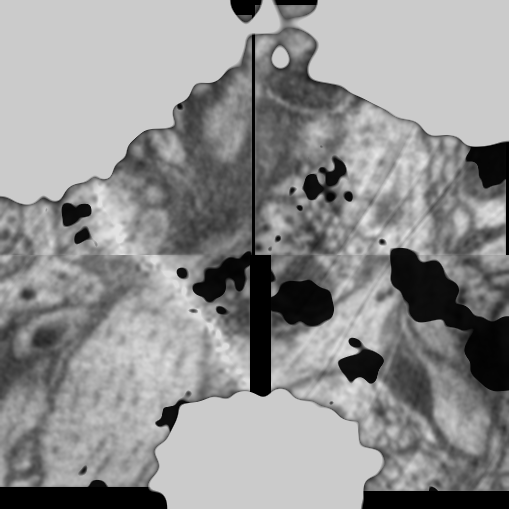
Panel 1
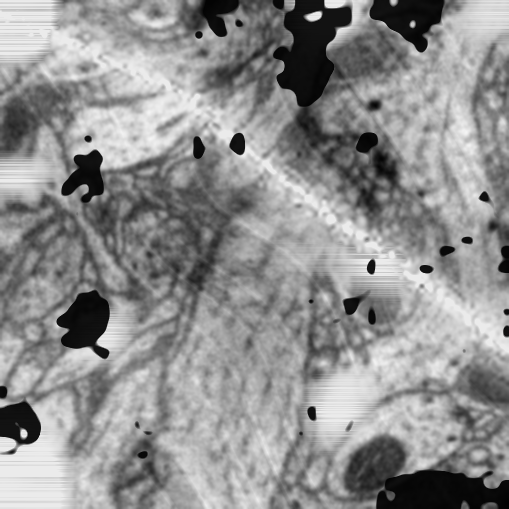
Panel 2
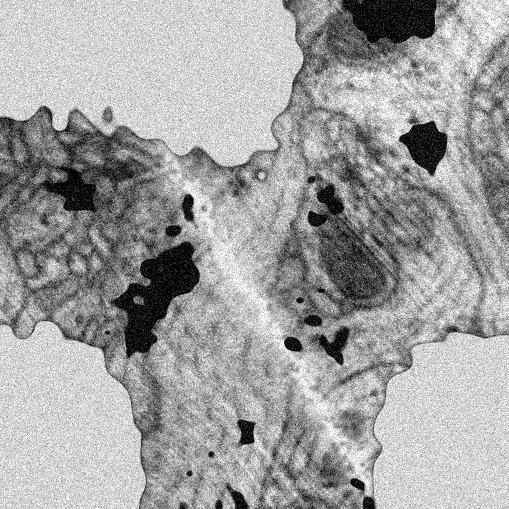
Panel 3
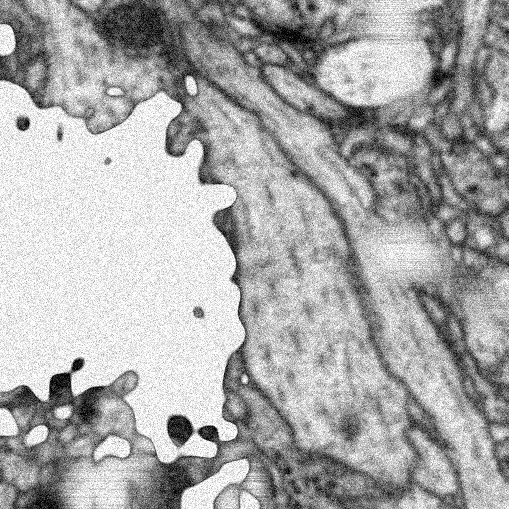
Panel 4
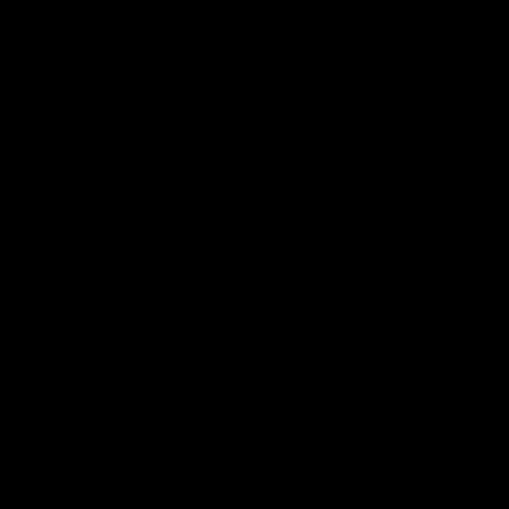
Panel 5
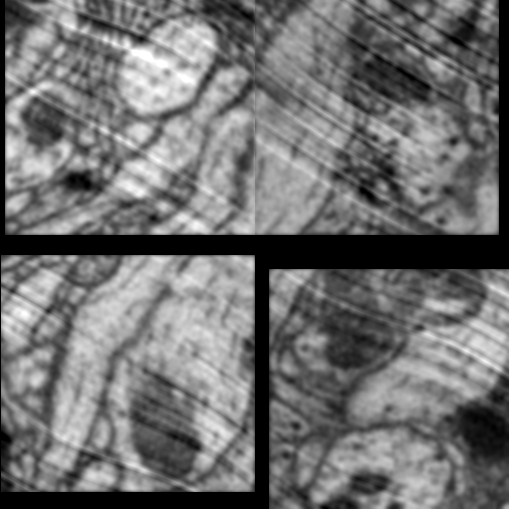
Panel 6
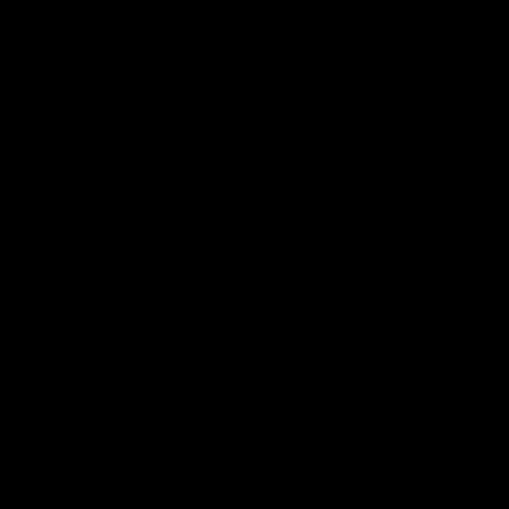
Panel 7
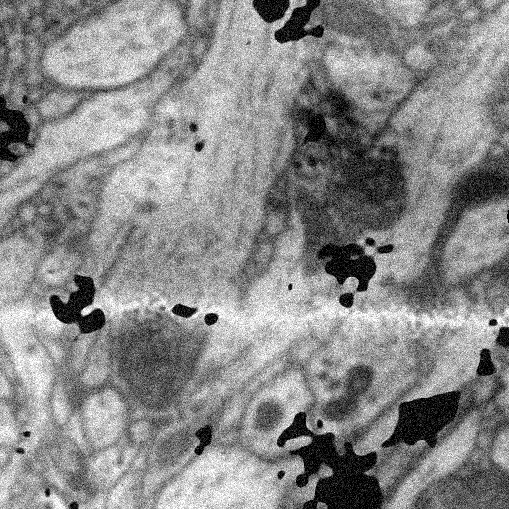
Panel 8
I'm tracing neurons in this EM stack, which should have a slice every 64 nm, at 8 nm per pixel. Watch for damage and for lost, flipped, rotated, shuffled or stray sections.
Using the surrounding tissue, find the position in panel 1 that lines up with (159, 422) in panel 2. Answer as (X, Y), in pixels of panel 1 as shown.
(55, 415)

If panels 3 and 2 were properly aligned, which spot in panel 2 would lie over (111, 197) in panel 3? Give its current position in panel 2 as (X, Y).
(106, 242)

